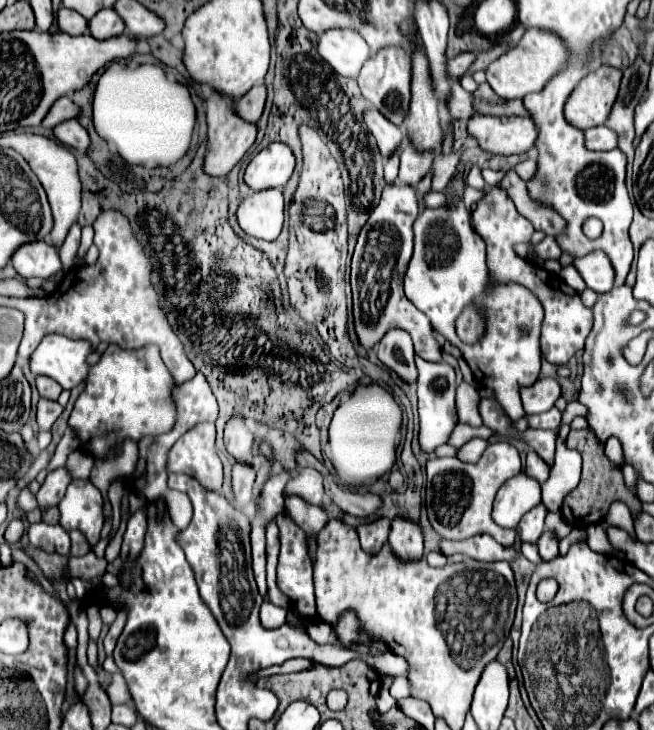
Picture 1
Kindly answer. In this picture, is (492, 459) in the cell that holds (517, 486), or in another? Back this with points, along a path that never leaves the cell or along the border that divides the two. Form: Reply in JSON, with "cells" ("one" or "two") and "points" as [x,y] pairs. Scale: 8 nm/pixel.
{"cells":"two","points":[[517,528],[500,527],[494,521],[492,511],[500,487],[508,479],[515,477],[523,470]]}

